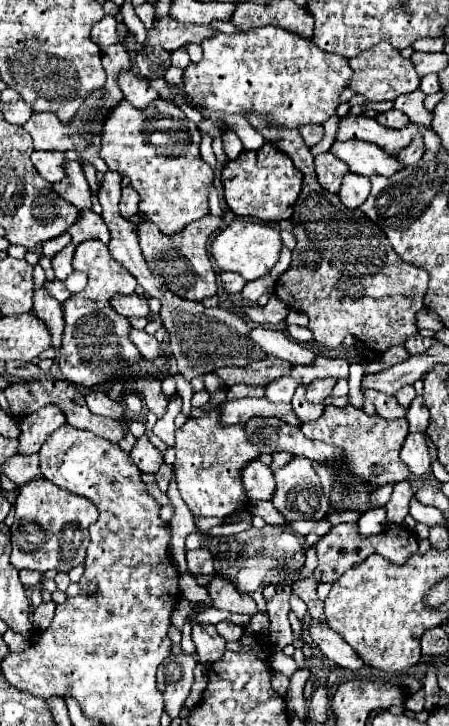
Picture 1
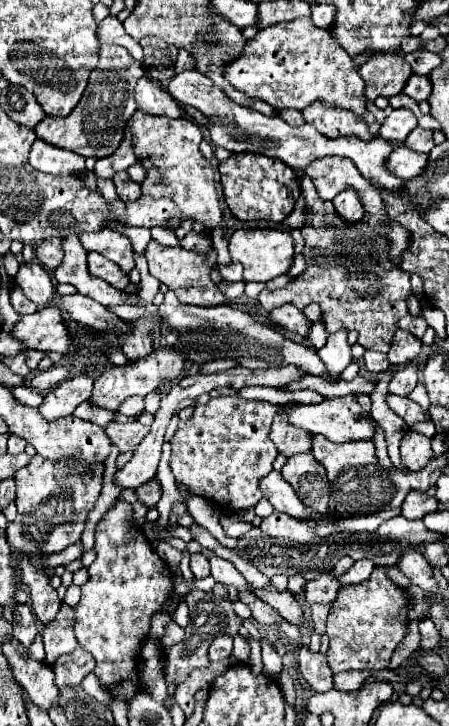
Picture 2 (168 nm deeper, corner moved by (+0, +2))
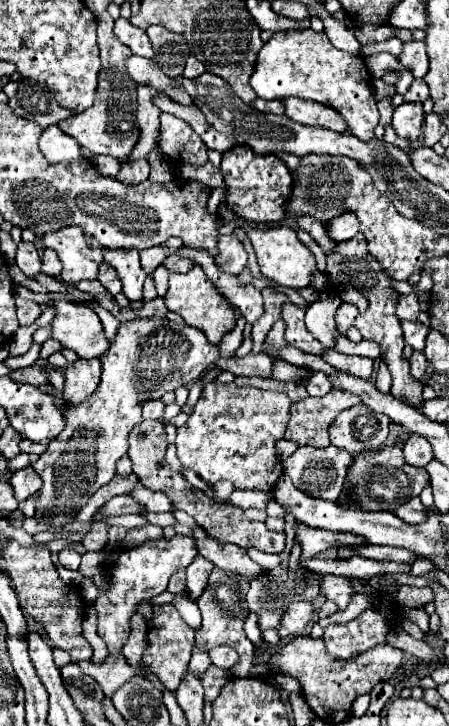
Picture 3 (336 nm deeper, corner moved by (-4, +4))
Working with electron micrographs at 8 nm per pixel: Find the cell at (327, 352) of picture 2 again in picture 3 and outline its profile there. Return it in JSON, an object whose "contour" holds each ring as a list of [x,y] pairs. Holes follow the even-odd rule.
{"contour":[[[342,303],[340,309],[336,311],[338,331],[340,331],[340,333],[346,333],[346,331],[354,325],[356,315],[358,315],[358,307],[356,307],[356,305],[352,305],[352,303]]]}

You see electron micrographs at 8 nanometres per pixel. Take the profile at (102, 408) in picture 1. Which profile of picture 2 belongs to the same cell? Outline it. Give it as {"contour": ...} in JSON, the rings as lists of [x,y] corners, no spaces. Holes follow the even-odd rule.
{"contour":[[[132,397],[132,399],[126,399],[124,403],[120,403],[120,415],[140,415],[144,411],[144,399],[142,397]]]}

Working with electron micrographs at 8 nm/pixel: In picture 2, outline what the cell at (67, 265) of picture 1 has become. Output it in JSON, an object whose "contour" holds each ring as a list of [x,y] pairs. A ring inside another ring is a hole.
{"contour":[[[68,235],[62,241],[62,247],[64,247],[64,259],[54,271],[58,283],[72,283],[78,289],[78,293],[88,295],[102,305],[122,305],[126,303],[126,299],[132,299],[136,305],[144,305],[138,293],[124,293],[88,273],[86,249],[82,247],[78,235]]]}

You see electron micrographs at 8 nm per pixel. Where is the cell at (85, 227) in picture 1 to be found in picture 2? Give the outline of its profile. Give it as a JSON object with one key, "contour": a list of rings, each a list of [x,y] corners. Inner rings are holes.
{"contour":[[[104,227],[100,231],[94,233],[84,233],[78,235],[80,243],[84,245],[86,251],[98,251],[102,253],[106,259],[114,261],[116,265],[120,265],[122,271],[130,271],[134,267],[134,259],[132,259],[132,245],[128,241],[128,237]]]}

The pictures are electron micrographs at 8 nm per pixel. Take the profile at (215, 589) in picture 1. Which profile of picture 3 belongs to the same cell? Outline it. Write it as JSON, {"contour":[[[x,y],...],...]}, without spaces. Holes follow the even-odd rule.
{"contour":[[[304,601],[290,603],[290,607],[282,617],[282,629],[294,635],[300,635],[308,631],[308,627],[314,623],[314,613],[316,613],[316,607],[312,603],[304,603]]]}

